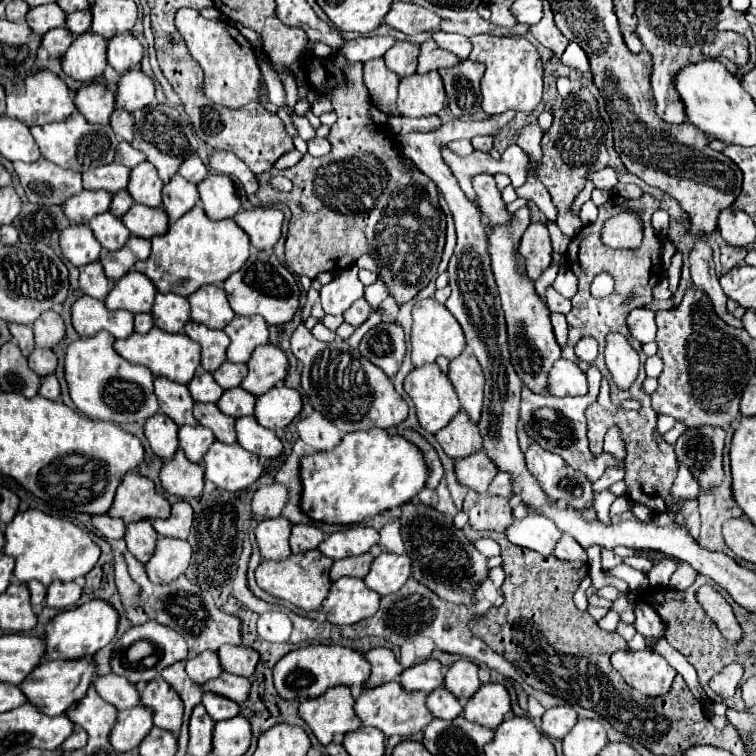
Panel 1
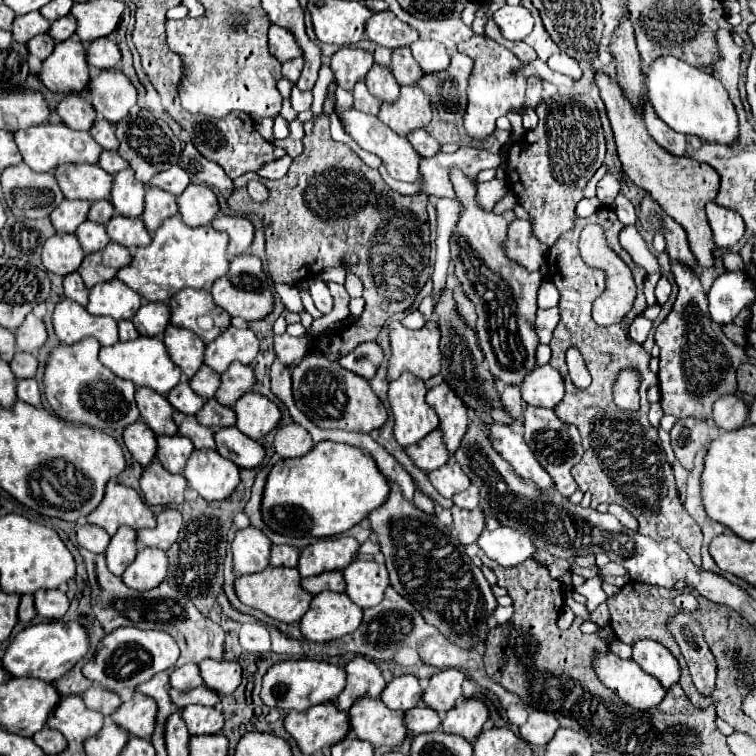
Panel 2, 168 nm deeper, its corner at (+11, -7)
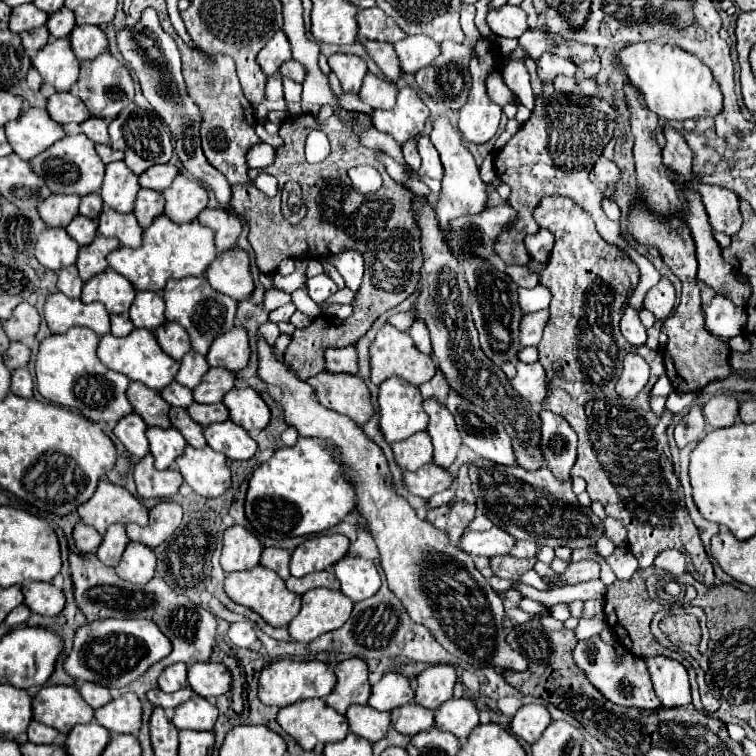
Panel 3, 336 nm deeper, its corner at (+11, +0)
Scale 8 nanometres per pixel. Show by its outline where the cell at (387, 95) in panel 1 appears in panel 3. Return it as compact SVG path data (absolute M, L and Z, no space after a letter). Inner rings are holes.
M340 94L338 96L338 102L340 102L342 108L346 108L350 112L362 112L362 114L370 114L372 112L370 106L366 106L366 104L360 102L358 94Z

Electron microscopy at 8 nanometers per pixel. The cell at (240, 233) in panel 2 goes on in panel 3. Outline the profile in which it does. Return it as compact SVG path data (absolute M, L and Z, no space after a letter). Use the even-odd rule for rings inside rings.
M206 208L206 212L200 212L198 222L214 230L214 244L218 254L232 248L242 232L240 218L224 208Z

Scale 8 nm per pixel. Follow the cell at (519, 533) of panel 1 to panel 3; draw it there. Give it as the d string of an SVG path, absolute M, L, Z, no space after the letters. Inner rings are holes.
M492 528L486 532L464 532L458 542L458 548L468 552L470 556L506 556L514 546L514 538L508 536L502 528Z

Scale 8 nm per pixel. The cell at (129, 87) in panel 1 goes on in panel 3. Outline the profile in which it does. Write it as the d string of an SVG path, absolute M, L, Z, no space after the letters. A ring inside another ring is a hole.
M110 52L96 56L96 60L80 62L80 76L76 86L78 86L78 96L86 104L90 114L106 122L112 122L120 114L120 110L124 110L134 98L134 80L128 68L122 62L118 62Z

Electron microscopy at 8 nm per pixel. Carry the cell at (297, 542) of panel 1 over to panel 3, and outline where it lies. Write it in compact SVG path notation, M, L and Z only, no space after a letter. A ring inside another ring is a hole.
M264 548L262 558L260 558L260 566L274 570L282 580L288 580L288 576L290 576L288 564L290 564L290 552L288 550Z

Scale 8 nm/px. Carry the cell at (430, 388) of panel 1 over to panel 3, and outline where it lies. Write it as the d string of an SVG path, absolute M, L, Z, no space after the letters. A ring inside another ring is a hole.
M388 378L380 384L378 416L380 432L388 444L400 442L420 430L426 430L428 424L420 390L398 378Z

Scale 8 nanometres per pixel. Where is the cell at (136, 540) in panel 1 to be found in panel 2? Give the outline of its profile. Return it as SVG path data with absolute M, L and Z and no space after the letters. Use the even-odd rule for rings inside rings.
M120 527L120 531L112 537L108 549L106 549L106 561L108 569L114 575L122 575L124 569L134 561L138 553L138 543L136 543L136 531L132 527Z

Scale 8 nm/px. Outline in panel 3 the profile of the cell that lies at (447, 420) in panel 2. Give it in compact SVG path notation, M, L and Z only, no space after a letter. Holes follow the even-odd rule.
M424 400L424 412L430 418L426 432L432 438L434 464L440 468L450 468L462 446L454 416L448 412L446 406L440 406L436 400Z

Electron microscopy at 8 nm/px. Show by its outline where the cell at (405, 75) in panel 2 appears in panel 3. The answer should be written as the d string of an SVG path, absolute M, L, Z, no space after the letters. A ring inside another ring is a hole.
M360 40L360 42L366 48L368 56L376 62L376 66L382 70L382 74L388 80L400 78L402 72L400 72L400 64L398 64L398 58L396 58L396 52L394 52L394 46L392 44L372 42L372 40Z

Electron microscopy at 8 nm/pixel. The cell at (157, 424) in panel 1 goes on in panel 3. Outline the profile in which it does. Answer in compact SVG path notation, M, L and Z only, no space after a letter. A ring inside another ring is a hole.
M134 412L124 416L116 428L114 428L116 438L124 444L124 448L136 458L144 458L150 448L148 448L148 440L146 440L146 424L144 420L140 420L140 416L136 416Z

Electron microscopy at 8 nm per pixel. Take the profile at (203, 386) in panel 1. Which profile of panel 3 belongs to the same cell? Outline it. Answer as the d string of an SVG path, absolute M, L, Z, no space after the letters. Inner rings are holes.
M178 382L168 384L168 388L162 390L162 398L164 398L170 406L182 406L182 408L188 408L188 406L194 402L192 390L190 390L190 388L184 388L184 386L178 384Z

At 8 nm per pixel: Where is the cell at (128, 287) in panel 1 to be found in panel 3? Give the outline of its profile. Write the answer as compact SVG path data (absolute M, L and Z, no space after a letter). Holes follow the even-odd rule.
M104 270L84 284L80 300L86 304L102 302L110 314L122 314L130 308L134 296L136 290L124 276L114 270Z

